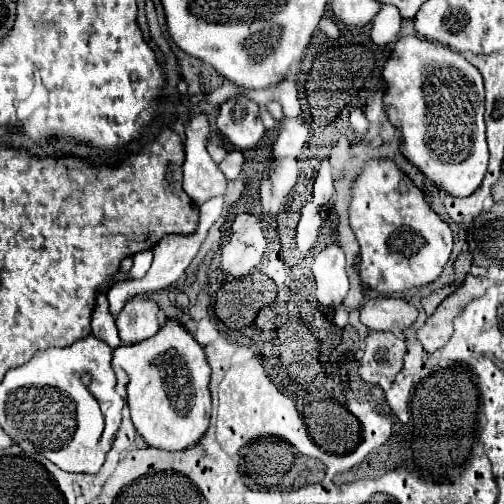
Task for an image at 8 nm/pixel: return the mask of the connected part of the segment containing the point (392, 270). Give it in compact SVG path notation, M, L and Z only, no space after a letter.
M373 160L363 168L359 178L353 182L353 200L349 206L349 216L351 228L361 244L359 276L367 288L387 296L409 288L425 286L441 276L443 266L449 260L453 248L451 228L433 212L433 208L425 202L423 192L403 172L399 172L391 160Z

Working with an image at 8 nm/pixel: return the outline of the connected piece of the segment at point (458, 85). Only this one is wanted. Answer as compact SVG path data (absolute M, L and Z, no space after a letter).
M401 36L395 42L395 50L381 72L381 80L385 86L385 114L389 122L401 132L401 154L439 190L445 190L455 198L471 196L483 182L489 160L483 122L485 92L479 70L471 66L457 50L431 40L421 40L417 36Z

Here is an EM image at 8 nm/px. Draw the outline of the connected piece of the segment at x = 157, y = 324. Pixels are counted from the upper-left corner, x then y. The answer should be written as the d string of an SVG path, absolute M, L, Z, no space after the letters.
M131 298L123 306L115 324L119 330L119 338L125 344L137 344L151 336L155 336L161 328L161 314L157 302L149 298Z

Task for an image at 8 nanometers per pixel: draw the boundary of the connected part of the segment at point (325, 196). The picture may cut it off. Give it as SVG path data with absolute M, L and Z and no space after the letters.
M323 162L313 185L312 200L315 204L327 204L334 192L334 179L329 162Z

